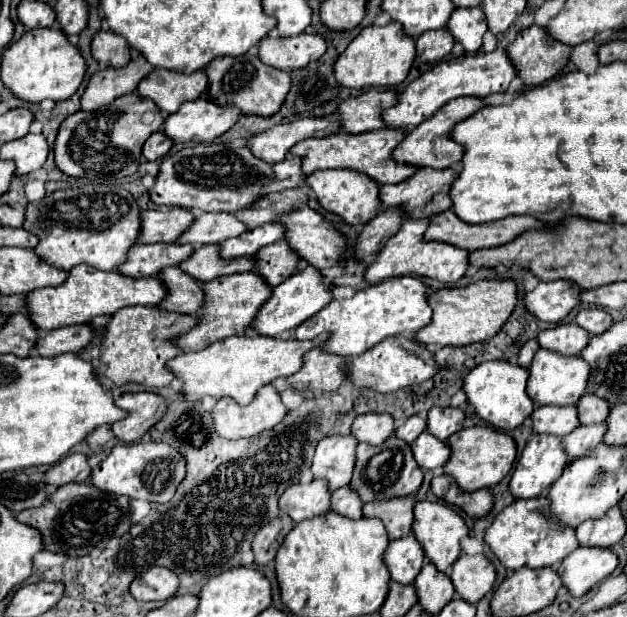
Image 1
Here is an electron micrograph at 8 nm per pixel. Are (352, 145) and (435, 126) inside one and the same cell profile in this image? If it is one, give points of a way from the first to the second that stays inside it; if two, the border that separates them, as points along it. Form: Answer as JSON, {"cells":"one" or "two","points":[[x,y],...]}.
{"cells":"two","points":[[406,131],[402,142],[393,150],[392,159],[400,165],[414,166],[418,167],[418,169]]}

